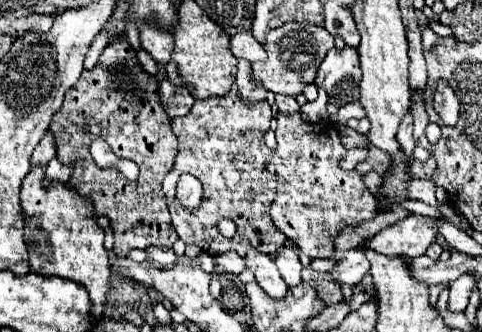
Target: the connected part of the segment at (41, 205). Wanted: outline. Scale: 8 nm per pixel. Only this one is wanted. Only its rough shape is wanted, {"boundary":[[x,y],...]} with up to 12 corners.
{"boundary":[[33,166],[21,188],[31,270],[105,310],[109,260],[95,208]]}

